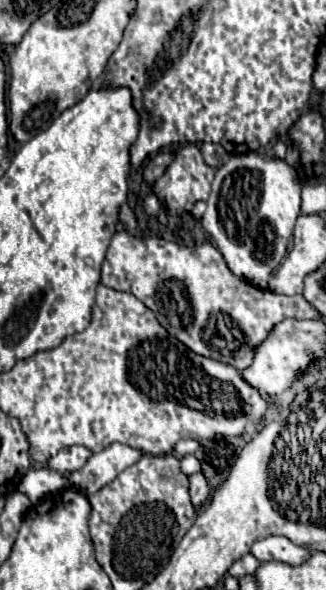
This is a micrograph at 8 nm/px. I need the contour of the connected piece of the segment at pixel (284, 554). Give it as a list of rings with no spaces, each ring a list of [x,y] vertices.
[[[270,536],[264,540],[258,540],[252,546],[252,554],[260,560],[260,562],[270,562],[270,560],[278,560],[290,566],[300,566],[302,562],[306,562],[306,558],[310,558],[310,550],[292,544],[286,538],[280,536]]]

